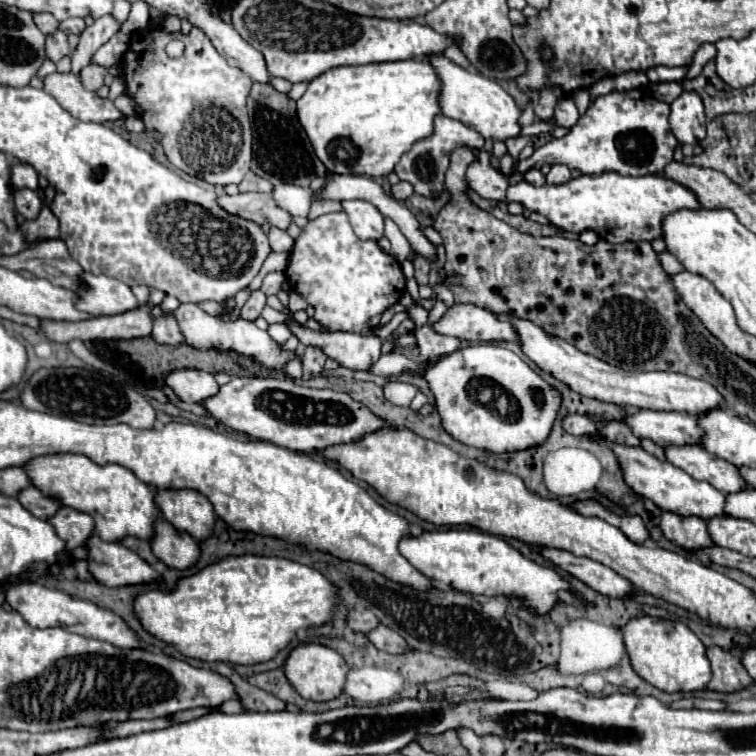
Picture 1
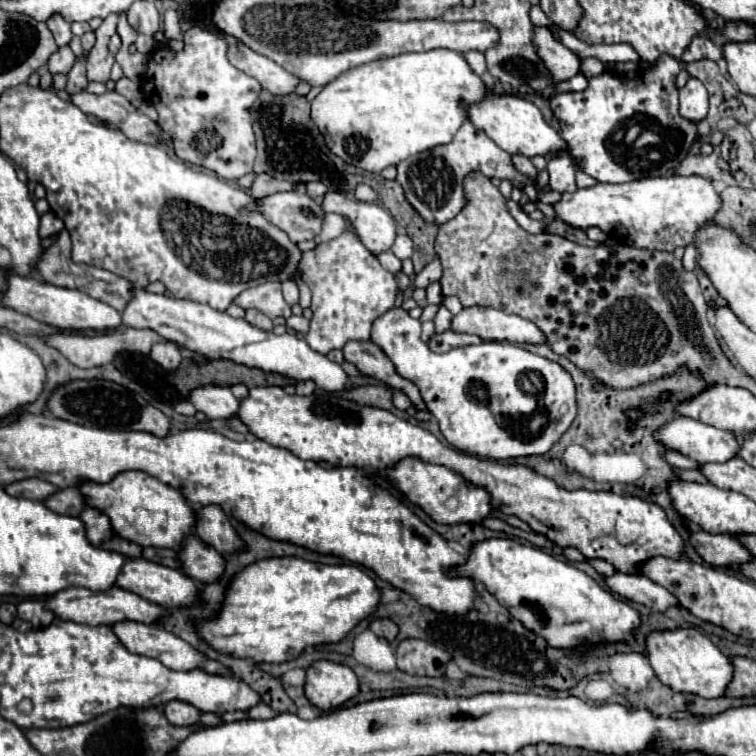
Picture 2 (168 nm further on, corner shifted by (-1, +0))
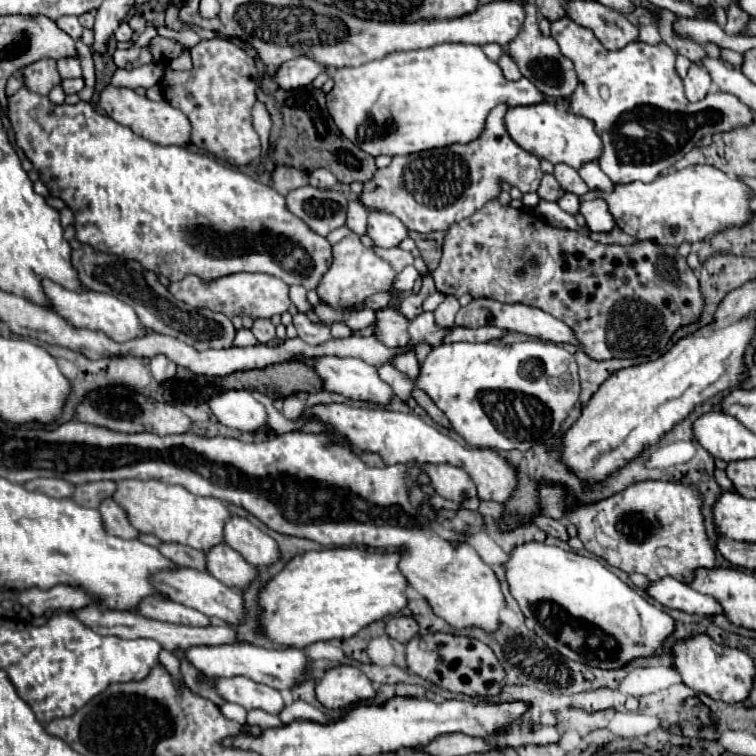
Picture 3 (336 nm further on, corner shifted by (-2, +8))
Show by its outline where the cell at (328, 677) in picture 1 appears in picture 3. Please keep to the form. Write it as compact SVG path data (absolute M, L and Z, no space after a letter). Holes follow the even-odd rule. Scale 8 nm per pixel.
M350 665L328 669L316 683L316 697L328 709L344 709L362 699L372 699L374 693L368 677Z

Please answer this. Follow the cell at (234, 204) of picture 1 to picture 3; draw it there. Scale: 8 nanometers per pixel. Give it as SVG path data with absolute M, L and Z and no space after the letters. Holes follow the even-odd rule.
M312 185L298 187L286 195L286 207L300 217L314 233L326 235L346 221L348 201L338 191L322 191Z

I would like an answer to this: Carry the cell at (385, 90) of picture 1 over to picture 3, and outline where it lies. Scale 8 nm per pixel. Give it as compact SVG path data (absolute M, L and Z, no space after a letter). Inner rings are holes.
M466 43L394 51L360 67L336 69L332 79L334 89L326 95L326 107L334 125L372 157L410 155L452 143L468 143L482 133L486 115L494 105L534 105L544 99L526 77L520 81L504 79L500 67L478 45Z

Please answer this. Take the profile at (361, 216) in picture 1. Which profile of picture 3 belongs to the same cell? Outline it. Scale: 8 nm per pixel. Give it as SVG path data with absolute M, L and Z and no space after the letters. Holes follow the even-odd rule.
M372 209L368 213L368 235L378 247L388 249L396 247L404 237L408 237L408 229L396 215Z

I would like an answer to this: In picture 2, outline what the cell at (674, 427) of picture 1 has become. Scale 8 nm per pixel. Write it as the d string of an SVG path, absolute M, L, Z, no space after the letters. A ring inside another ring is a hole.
M677 417L657 431L657 439L699 463L723 463L737 457L739 439L723 429L705 425L691 417Z

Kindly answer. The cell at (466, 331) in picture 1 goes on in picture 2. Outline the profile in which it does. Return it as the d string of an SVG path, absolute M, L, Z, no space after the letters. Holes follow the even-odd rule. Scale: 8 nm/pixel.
M467 307L459 315L453 317L455 333L471 333L479 335L483 341L511 341L511 343L545 343L545 333L529 319L523 319L519 315L509 315L505 311L493 309L493 307Z

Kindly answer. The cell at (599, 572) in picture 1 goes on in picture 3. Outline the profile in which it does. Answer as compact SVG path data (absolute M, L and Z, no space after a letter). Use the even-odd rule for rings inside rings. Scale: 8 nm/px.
M662 577L660 581L652 581L646 587L646 593L664 607L680 609L684 613L696 613L696 615L722 613L722 607L720 603L716 603L714 597L702 595L674 577Z

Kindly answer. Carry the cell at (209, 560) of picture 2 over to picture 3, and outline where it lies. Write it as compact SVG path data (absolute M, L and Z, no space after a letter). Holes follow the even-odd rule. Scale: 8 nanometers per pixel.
M218 543L206 551L206 569L224 585L236 589L242 589L256 577L256 569L224 543Z

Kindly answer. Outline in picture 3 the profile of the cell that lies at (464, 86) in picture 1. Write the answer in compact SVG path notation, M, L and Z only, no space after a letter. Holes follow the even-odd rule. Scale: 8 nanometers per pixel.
M542 101L536 105L524 105L524 107L512 107L506 111L504 125L508 135L516 145L520 145L524 151L536 155L538 159L548 159L550 163L568 163L574 169L580 169L586 161L596 161L602 149L602 141L594 131L592 121L578 117L570 111L558 111L550 103Z

